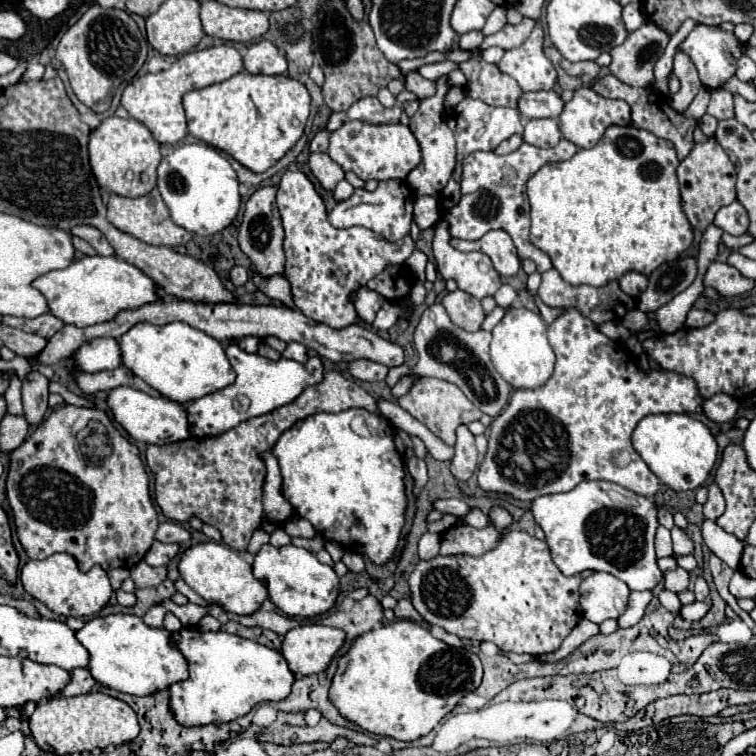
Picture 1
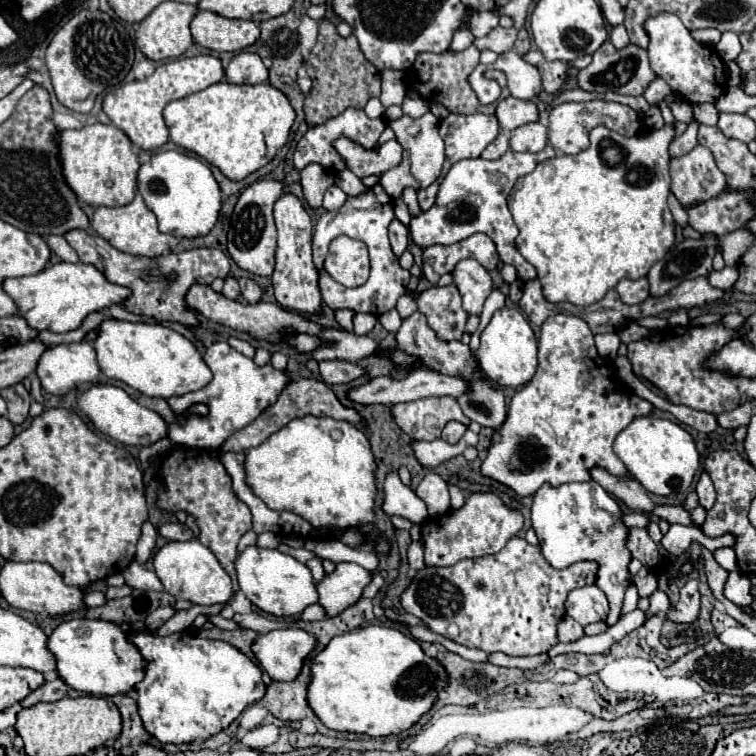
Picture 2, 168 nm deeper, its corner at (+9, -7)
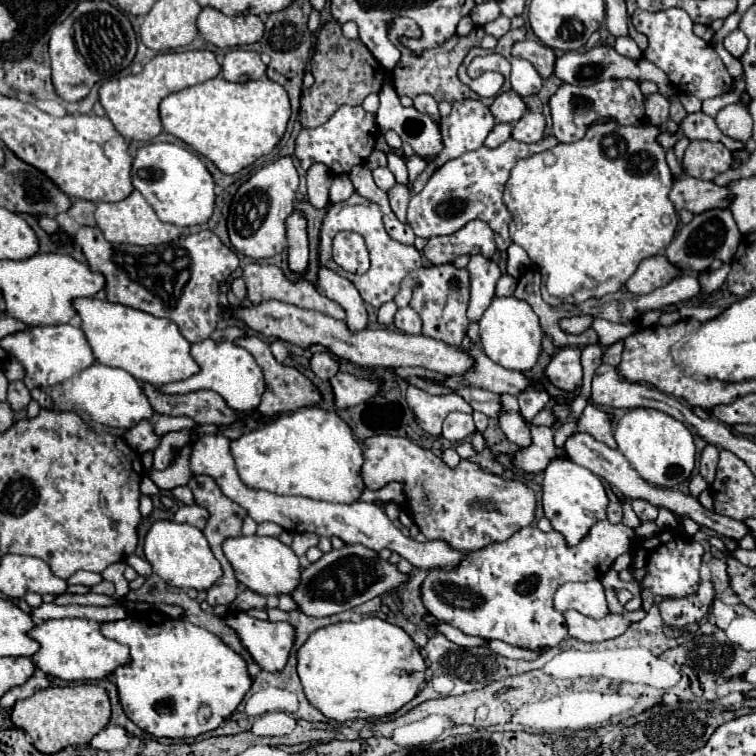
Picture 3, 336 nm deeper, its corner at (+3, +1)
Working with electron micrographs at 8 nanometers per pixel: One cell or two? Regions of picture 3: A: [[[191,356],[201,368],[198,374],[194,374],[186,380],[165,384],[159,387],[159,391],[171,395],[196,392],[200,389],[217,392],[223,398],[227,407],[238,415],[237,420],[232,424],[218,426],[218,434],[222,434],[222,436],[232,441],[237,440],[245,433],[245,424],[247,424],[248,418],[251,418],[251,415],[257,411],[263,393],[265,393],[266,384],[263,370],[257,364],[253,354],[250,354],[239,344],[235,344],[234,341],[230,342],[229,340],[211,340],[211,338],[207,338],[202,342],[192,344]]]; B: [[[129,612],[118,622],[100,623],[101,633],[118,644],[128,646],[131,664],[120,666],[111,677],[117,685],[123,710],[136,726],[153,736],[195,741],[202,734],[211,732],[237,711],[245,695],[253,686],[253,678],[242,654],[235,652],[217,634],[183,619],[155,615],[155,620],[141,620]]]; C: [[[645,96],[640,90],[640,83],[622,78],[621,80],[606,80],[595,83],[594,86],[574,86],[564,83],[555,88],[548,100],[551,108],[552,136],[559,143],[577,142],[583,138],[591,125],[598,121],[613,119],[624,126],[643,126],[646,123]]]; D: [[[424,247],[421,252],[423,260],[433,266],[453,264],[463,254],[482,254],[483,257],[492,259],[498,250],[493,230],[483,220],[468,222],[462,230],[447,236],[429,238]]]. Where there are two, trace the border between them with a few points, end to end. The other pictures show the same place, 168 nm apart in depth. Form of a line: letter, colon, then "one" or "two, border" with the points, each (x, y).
A: one
B: one
C: one
D: one

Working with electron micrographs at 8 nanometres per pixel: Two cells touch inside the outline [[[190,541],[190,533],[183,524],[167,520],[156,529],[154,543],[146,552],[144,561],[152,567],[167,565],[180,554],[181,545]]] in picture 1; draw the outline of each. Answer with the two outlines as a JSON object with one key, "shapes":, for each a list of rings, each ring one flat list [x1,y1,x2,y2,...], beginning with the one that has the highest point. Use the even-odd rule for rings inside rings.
{"shapes":[[[167,520,159,524,155,532,155,540,166,544,179,543,186,545,190,543,191,536,183,524]],[[154,540,150,549,146,552,144,561,152,567,160,567,162,565,167,565,172,559,177,557,181,551,181,544,179,543,160,543,160,541]]]}

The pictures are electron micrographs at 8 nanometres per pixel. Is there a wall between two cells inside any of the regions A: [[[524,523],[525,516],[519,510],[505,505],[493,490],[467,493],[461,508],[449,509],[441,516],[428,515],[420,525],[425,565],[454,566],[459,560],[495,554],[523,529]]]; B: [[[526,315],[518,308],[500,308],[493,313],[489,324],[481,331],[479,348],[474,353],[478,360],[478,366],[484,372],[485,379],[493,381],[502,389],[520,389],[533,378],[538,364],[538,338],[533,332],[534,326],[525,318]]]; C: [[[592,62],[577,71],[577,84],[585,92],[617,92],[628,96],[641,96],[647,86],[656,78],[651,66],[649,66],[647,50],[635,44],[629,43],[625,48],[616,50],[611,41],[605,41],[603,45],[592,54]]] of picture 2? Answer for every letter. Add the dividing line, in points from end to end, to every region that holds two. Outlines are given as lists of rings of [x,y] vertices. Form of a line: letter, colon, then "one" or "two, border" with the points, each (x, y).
A: one
B: one
C: one

